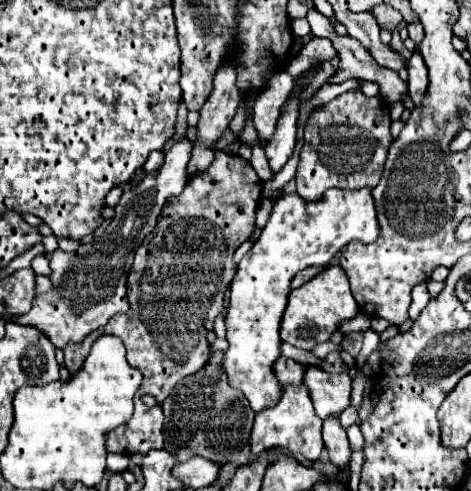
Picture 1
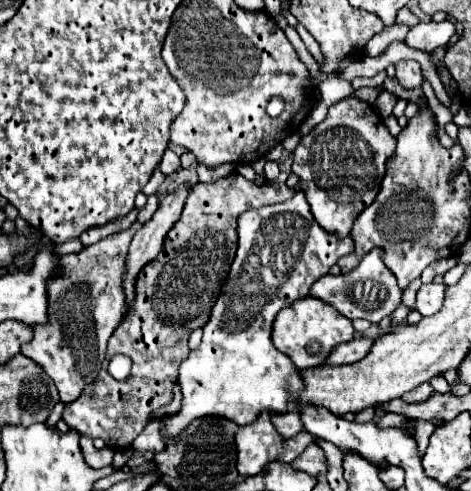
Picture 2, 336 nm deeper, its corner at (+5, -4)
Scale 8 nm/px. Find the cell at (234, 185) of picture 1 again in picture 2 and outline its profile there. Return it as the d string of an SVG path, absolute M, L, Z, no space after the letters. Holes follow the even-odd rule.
M232 172L226 178L220 178L214 184L196 184L190 188L190 196L186 198L184 210L180 220L174 224L174 228L168 232L162 254L146 264L146 268L140 272L136 282L136 300L130 308L130 312L124 314L122 324L116 328L114 336L108 342L106 352L106 364L114 354L126 354L132 358L132 372L126 380L114 380L106 368L102 368L100 376L84 388L82 396L74 400L72 404L66 404L64 408L64 422L68 428L78 430L80 434L86 434L88 438L102 438L106 446L114 452L126 450L134 438L144 430L144 426L150 420L150 414L172 402L174 396L174 382L178 376L178 364L182 358L188 356L188 336L192 330L204 326L210 318L210 308L216 304L222 284L226 282L226 276L230 272L230 264L234 260L236 248L238 248L238 216L250 208L260 208L268 204L276 204L282 200L288 200L294 194L294 188L288 188L286 184L278 182L266 182L266 184L254 184L240 176L238 172Z

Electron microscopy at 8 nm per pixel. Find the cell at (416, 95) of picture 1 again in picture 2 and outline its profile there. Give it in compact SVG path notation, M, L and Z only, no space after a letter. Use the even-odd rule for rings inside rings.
M416 60L396 62L396 78L404 88L418 88L422 84L422 70Z

